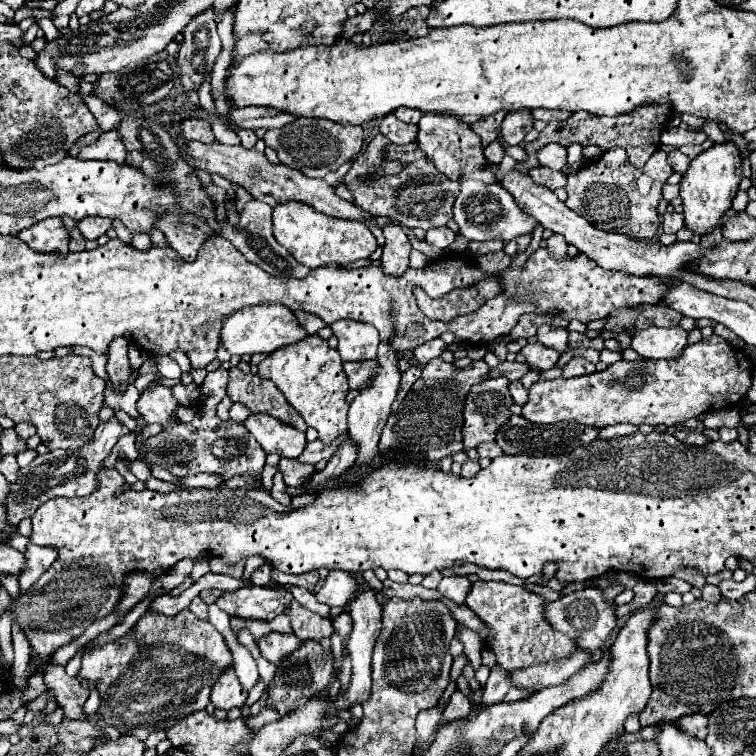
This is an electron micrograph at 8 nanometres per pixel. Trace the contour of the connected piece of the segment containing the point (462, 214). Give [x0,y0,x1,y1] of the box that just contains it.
[453,180,537,242]

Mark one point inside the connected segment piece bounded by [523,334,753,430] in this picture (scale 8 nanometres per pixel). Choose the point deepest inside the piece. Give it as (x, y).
(710, 375)

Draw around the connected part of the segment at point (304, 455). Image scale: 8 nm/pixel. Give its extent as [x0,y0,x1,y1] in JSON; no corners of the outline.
[297,434,347,464]

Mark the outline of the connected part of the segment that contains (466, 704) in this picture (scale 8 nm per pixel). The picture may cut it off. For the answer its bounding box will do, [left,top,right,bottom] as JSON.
[441,690,471,724]

